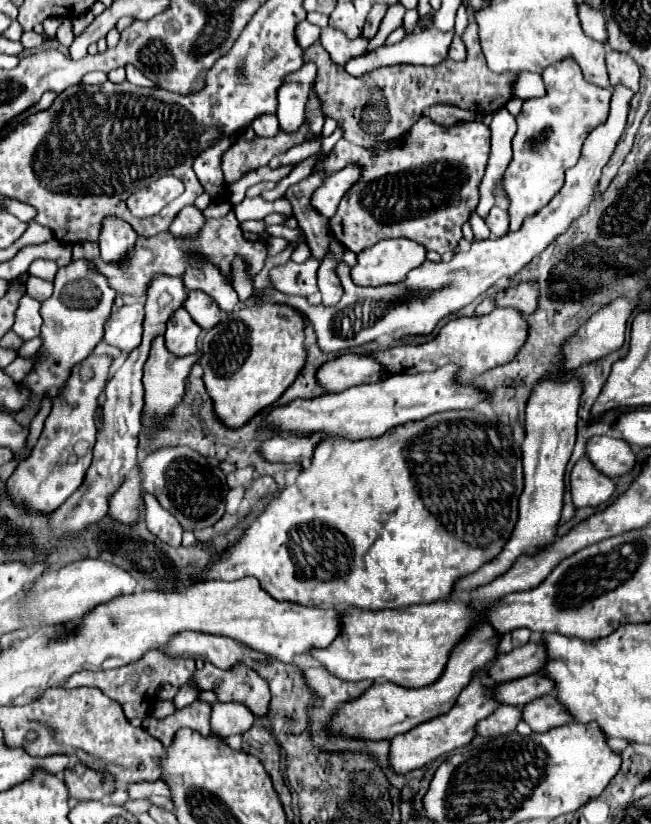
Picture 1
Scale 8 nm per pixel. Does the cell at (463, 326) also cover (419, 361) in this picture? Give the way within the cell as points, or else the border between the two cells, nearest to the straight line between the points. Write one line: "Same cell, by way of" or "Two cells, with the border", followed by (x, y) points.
Same cell, by way of (416, 359)

